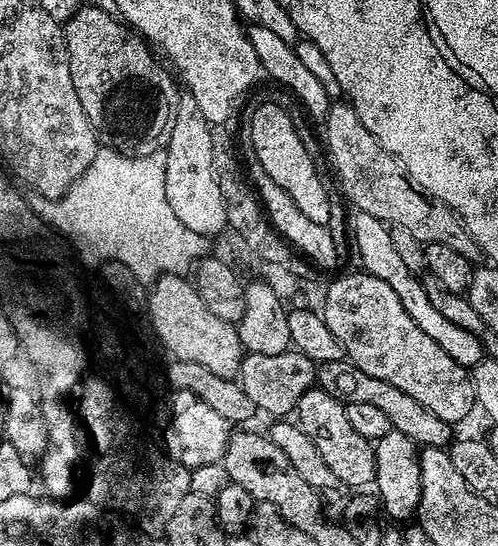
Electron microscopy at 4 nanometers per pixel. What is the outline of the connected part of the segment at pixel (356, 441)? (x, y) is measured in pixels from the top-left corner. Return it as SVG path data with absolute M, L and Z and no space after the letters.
M312 387L309 391L305 391L305 395L301 395L297 424L305 431L305 435L309 435L309 439L313 439L329 471L333 471L340 486L347 488L348 485L351 491L363 491L374 482L377 471L375 446L349 423L347 407L343 402L329 395L324 389Z

